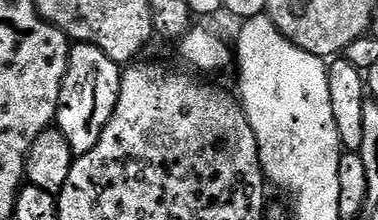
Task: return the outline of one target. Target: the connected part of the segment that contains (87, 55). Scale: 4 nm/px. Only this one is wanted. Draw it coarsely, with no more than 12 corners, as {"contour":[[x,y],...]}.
{"contour":[[76,43],[57,127],[93,150],[115,114],[123,72],[96,44]]}

